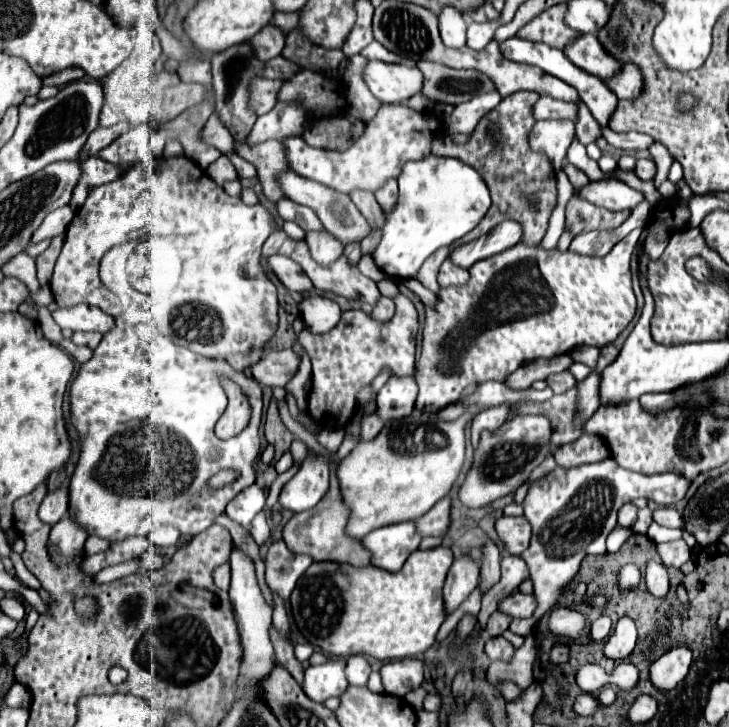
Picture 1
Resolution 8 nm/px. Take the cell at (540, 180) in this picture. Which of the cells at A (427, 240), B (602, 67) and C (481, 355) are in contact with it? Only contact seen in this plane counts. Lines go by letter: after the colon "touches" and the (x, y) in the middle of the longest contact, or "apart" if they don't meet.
A: touches (483, 181)
B: apart
C: touches (529, 244)

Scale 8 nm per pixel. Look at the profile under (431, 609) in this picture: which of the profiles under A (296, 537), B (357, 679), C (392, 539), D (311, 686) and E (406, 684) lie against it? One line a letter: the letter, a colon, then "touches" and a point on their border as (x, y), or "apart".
A: touches (342, 562)
B: touches (358, 654)
C: touches (392, 571)
D: touches (337, 656)
E: touches (401, 658)

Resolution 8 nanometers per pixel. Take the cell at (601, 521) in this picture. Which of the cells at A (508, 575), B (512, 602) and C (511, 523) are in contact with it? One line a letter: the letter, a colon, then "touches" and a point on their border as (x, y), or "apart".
A: touches (525, 565)
B: touches (536, 603)
C: touches (530, 534)

